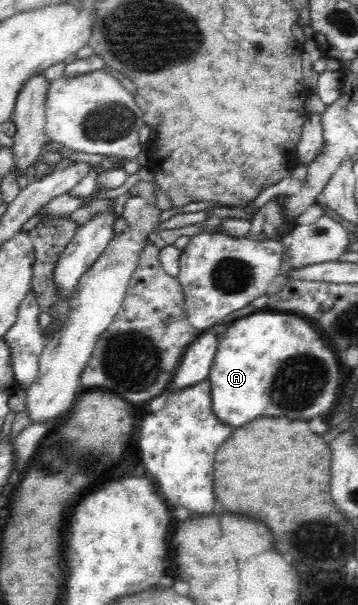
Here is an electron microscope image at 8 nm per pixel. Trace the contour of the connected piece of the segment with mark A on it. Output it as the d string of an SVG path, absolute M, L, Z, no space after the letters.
M252 312L235 320L220 336L211 366L212 408L218 420L238 428L258 416L327 417L336 404L342 358L324 344L322 335L304 318L280 312Z

